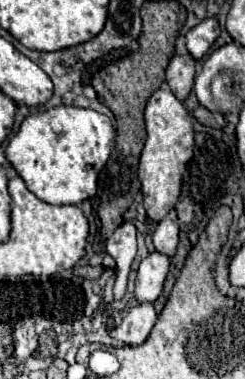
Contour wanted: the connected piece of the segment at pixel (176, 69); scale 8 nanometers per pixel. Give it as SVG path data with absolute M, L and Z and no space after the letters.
M189 53L175 55L167 65L167 85L175 93L175 97L181 101L185 101L187 95L191 93L195 67L197 67L197 61Z

